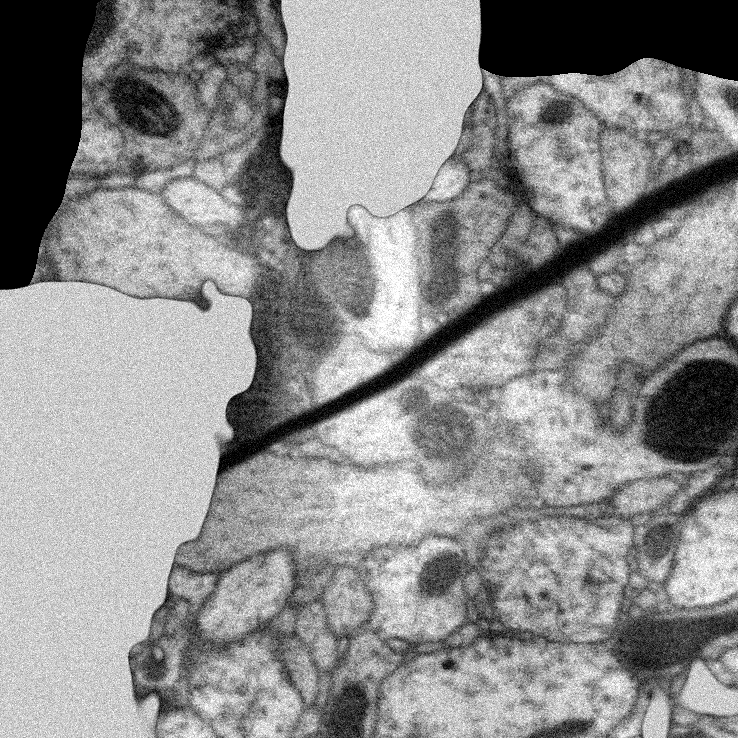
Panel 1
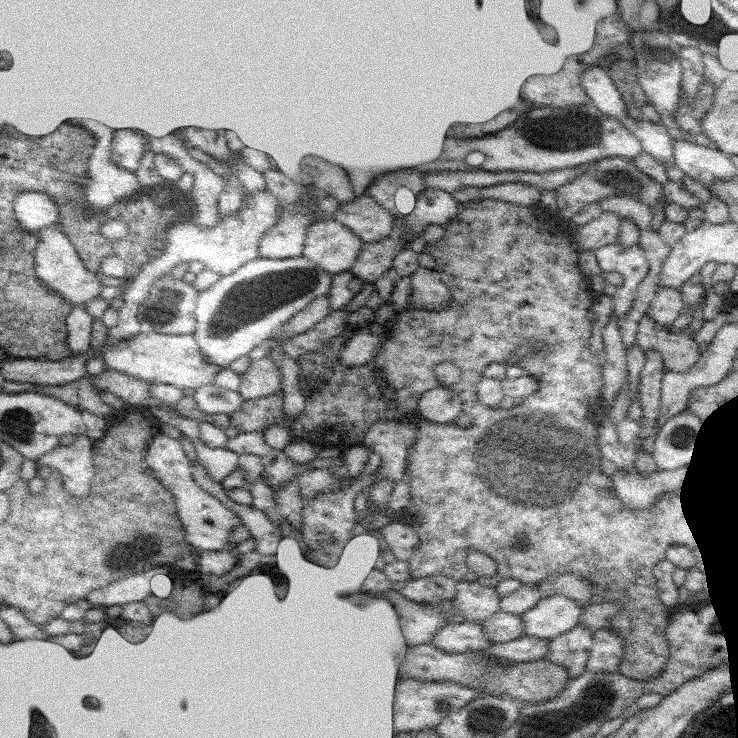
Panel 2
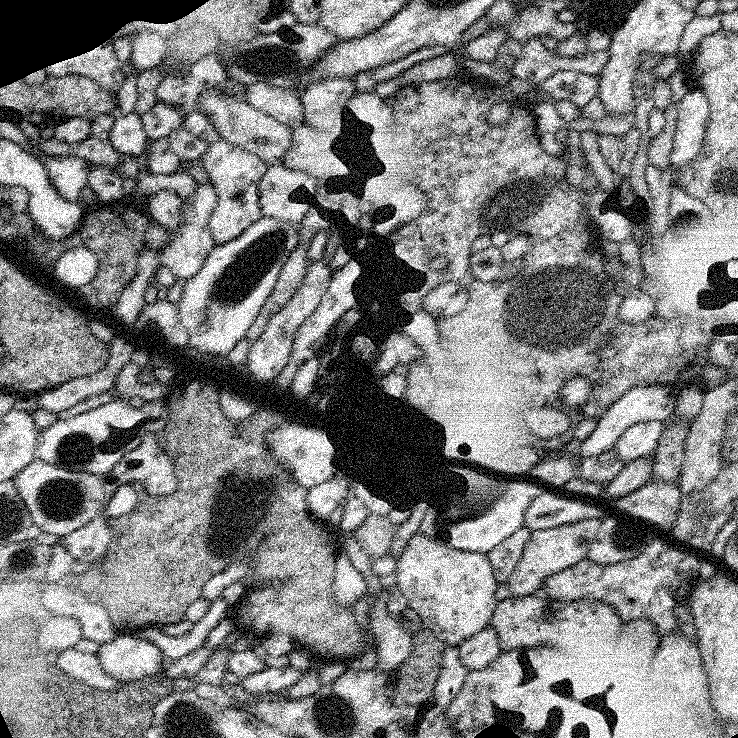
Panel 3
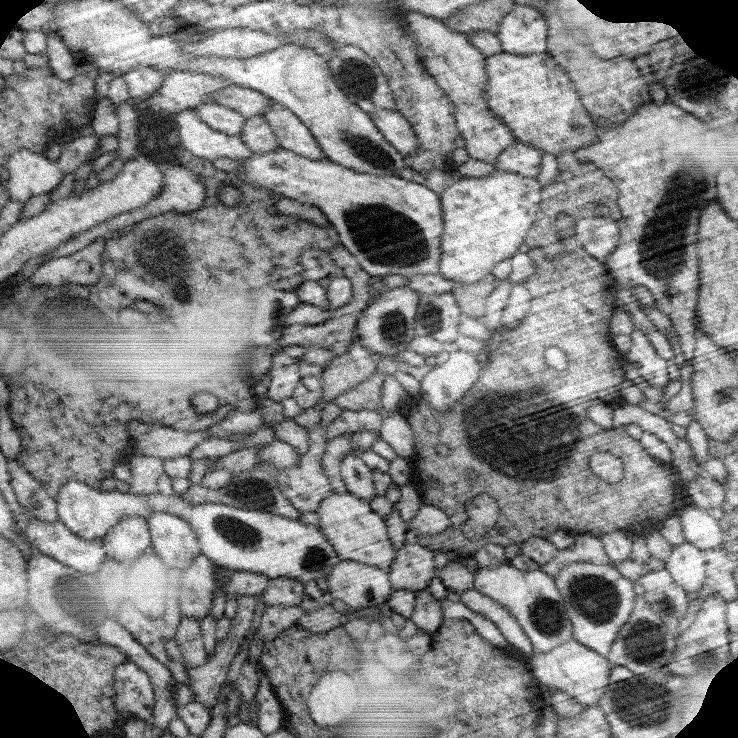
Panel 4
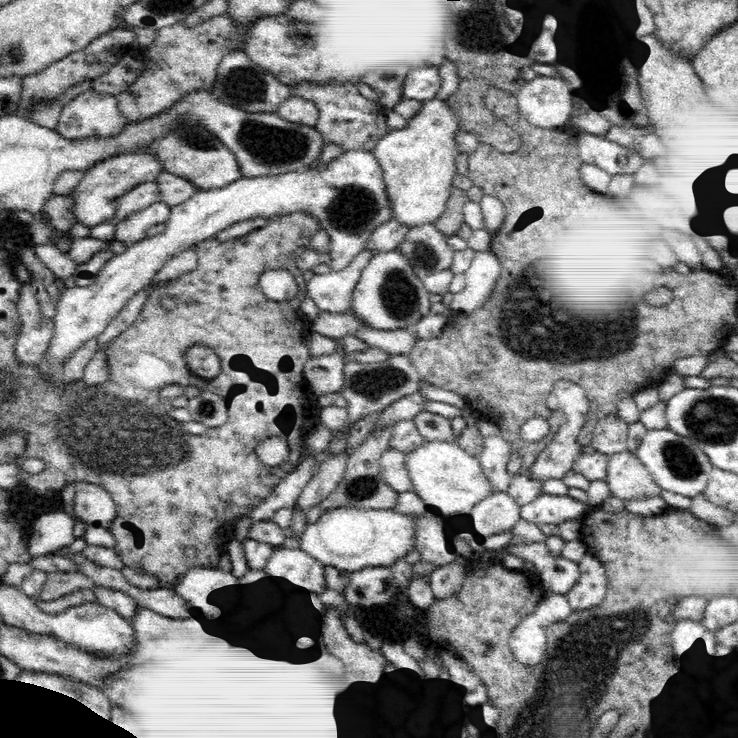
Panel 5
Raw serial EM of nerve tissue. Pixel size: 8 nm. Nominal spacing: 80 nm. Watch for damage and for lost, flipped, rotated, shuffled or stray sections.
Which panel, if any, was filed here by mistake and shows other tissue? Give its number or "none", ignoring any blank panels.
1

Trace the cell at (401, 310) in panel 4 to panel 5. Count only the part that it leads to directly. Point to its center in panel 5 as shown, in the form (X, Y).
(388, 295)

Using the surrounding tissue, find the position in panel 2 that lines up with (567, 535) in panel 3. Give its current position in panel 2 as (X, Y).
(430, 694)

